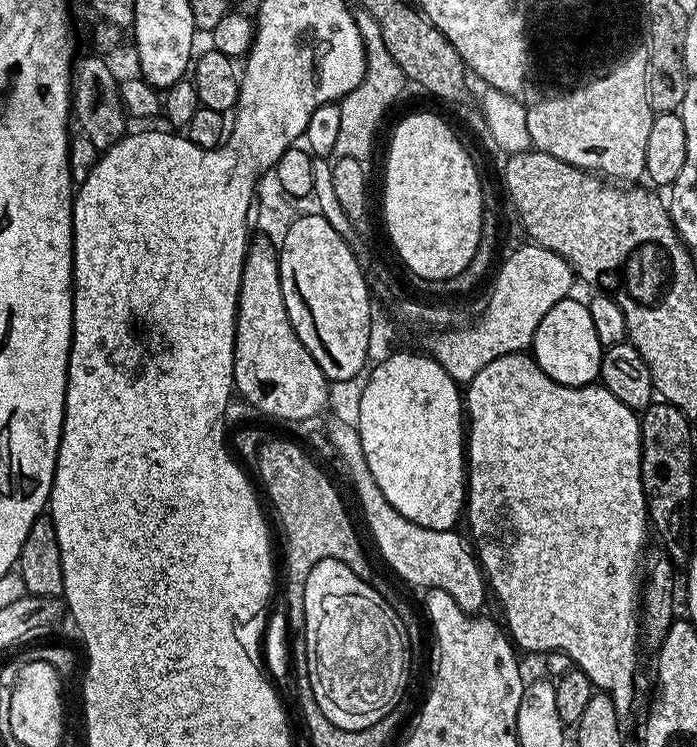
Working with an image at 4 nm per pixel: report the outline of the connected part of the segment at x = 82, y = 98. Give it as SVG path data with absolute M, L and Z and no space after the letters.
M83 56L72 66L72 112L83 136L90 138L98 150L103 150L126 135L130 117L120 97L120 80L112 73L111 66L100 56Z

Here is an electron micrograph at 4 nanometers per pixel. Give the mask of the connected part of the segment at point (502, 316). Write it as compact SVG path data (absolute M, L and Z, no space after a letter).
M524 242L524 245L514 249L505 258L504 265L498 268L495 269L495 272L497 271L496 281L492 284L488 305L485 306L484 313L473 324L466 325L465 323L463 326L455 326L447 330L436 330L429 335L432 337L428 340L427 355L436 360L438 366L442 366L442 370L446 370L446 374L450 374L450 378L455 380L457 385L467 386L474 378L474 374L478 374L482 366L490 366L494 358L502 358L509 356L511 352L524 352L531 349L532 339L542 318L546 318L546 314L558 302L569 299L571 292L568 291L572 288L574 273L572 267L563 258L554 254L554 250L546 250L540 244Z

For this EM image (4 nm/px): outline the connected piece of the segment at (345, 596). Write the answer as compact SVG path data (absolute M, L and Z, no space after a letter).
M323 560L322 562L318 562L318 566L314 566L314 570L310 570L310 578L306 578L305 630L310 685L313 686L314 698L321 708L322 714L324 714L334 726L344 728L346 731L358 731L363 728L371 728L375 723L378 723L380 719L396 711L400 704L400 695L403 694L404 687L408 684L408 671L412 668L412 656L408 653L410 642L406 638L404 627L398 618L398 614L394 614L394 610L390 606L390 602L386 602L386 598L378 594L377 590L372 588L369 581L358 578L358 574L354 574L354 570L350 570L346 565L337 560Z

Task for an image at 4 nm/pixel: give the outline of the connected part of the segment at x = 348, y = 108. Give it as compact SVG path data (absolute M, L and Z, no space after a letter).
M360 10L355 13L355 17L364 39L366 74L362 82L358 82L358 86L354 86L354 90L347 92L344 99L339 101L338 138L334 141L334 153L337 157L345 156L364 162L376 144L376 131L379 130L388 107L399 98L400 91L406 85L406 77L398 62L394 62L390 50L386 48L386 42L382 40L382 30L371 13Z

